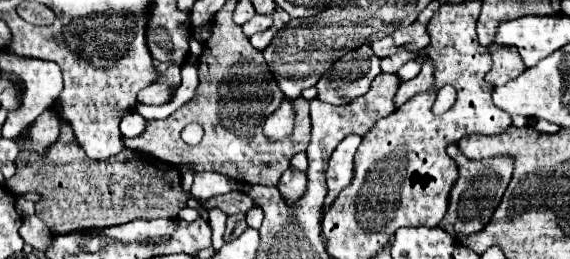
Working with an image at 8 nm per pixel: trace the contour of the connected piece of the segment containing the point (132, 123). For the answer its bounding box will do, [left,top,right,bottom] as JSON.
[121,114,145,138]

